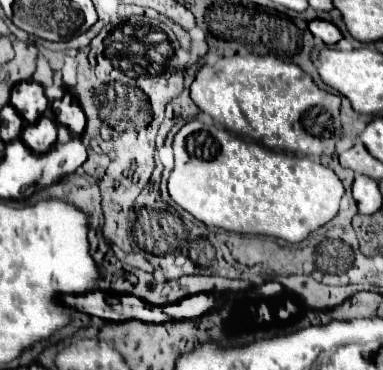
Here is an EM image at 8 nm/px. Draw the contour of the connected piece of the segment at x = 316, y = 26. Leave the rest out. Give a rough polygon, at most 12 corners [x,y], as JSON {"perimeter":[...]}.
{"perimeter":[[312,19],[308,29],[326,45],[342,39],[338,27],[330,21]]}

